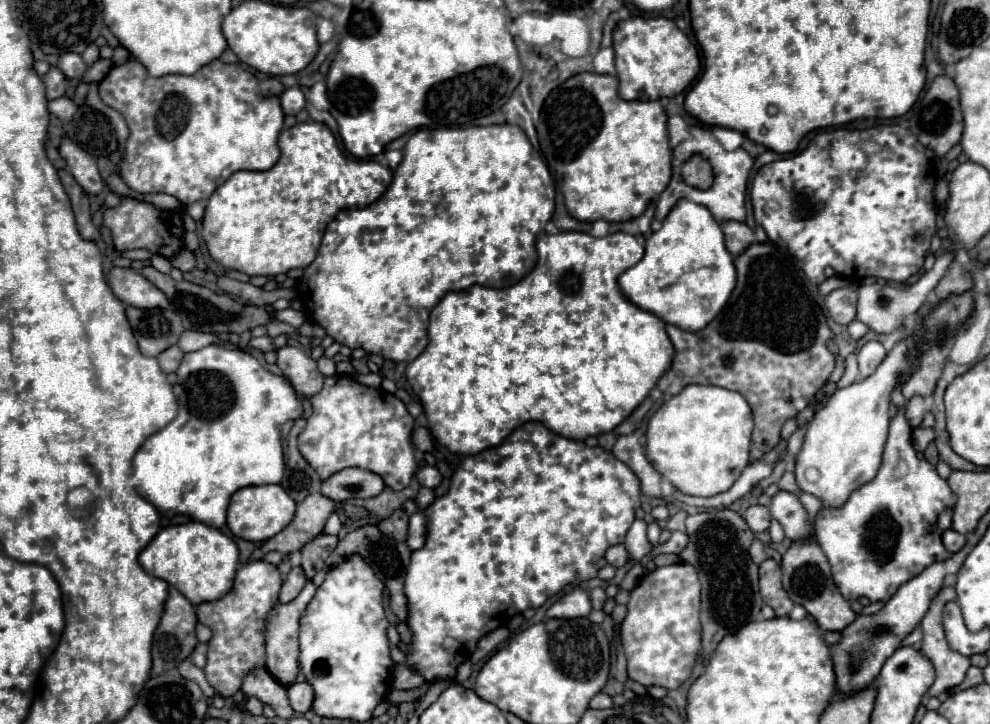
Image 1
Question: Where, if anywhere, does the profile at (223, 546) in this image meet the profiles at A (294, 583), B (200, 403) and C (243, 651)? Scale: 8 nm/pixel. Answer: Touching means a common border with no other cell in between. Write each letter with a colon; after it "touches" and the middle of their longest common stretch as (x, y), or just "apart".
A: apart
B: touches (205, 523)
C: touches (225, 593)

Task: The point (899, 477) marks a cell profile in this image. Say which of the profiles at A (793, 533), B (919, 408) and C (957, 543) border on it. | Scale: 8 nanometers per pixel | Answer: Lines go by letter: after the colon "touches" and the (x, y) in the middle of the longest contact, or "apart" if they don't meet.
A: touches (813, 529)
B: touches (907, 419)
C: touches (943, 545)

